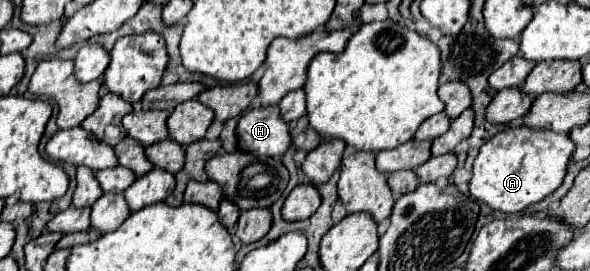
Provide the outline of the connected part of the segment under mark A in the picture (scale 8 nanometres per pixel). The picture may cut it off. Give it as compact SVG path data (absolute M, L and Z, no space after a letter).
M508 127L480 149L472 169L470 193L476 201L486 203L494 211L520 213L562 185L572 149L574 145L566 133Z

